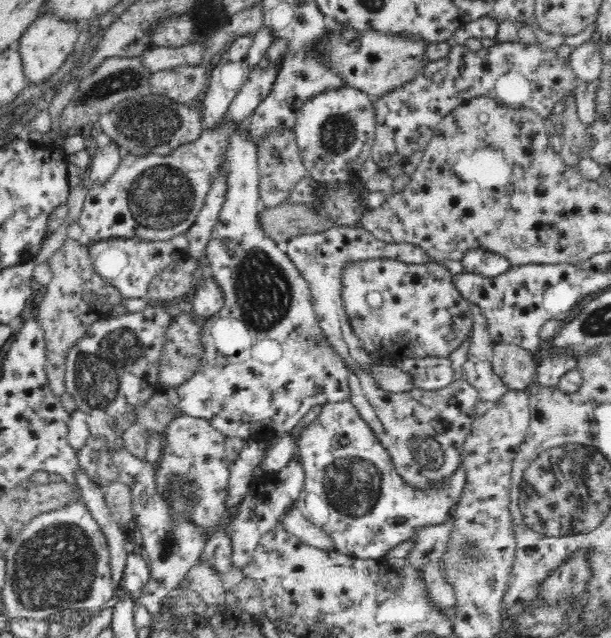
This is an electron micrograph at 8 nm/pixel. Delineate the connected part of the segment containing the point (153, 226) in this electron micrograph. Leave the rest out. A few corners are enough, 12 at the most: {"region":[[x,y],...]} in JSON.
{"region":[[283,52],[218,129],[169,154],[124,153],[88,183],[84,240],[167,242],[195,223],[229,132],[271,93]]}

